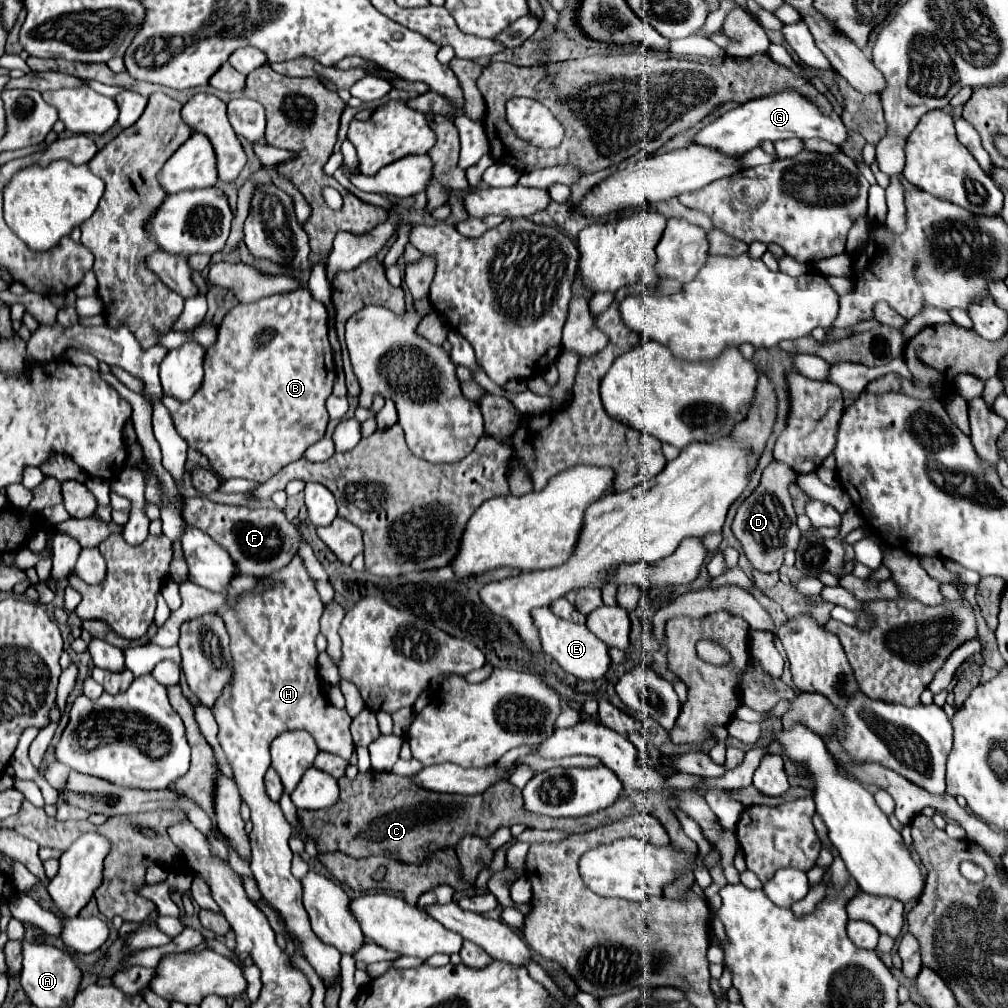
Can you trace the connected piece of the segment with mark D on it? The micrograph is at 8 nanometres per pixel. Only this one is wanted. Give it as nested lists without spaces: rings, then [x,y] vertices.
[[[773,461],[761,477],[759,487],[743,501],[743,505],[737,511],[737,517],[733,519],[731,531],[735,539],[741,543],[747,559],[751,561],[753,569],[763,573],[775,573],[783,565],[783,555],[789,549],[795,549],[799,543],[799,529],[791,529],[795,525],[795,511],[791,505],[789,485],[795,483],[797,473],[791,471],[785,463]]]

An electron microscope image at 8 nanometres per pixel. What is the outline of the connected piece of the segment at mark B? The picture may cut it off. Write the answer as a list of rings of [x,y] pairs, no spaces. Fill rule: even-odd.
[[[297,289],[297,291],[289,291],[289,293],[277,293],[277,295],[271,295],[271,297],[263,297],[263,299],[253,301],[253,303],[239,303],[237,307],[233,307],[223,317],[223,321],[221,321],[221,325],[217,329],[217,341],[207,349],[203,387],[189,401],[179,401],[179,399],[173,399],[173,397],[163,397],[163,405],[169,409],[171,417],[173,417],[173,423],[177,427],[177,433],[187,441],[187,445],[191,449],[199,451],[201,455],[205,455],[209,459],[213,471],[221,479],[239,477],[239,479],[263,483],[263,481],[271,479],[275,473],[279,473],[285,465],[303,459],[303,453],[307,451],[307,447],[311,447],[313,443],[317,443],[319,439],[323,439],[323,435],[327,431],[327,423],[329,423],[325,401],[331,395],[333,381],[335,381],[335,363],[333,363],[331,345],[329,345],[329,339],[327,339],[327,309],[325,309],[325,305],[317,303],[309,295],[309,291]]]

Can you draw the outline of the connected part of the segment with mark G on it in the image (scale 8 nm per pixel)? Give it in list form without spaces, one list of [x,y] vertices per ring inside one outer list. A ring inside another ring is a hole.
[[[787,89],[781,93],[747,101],[727,111],[723,117],[715,119],[703,131],[699,131],[695,137],[695,143],[707,145],[707,147],[719,147],[719,151],[723,151],[725,155],[737,155],[737,153],[743,155],[759,147],[761,141],[765,139],[777,141],[777,139],[791,139],[791,137],[799,137],[799,139],[819,137],[829,143],[841,145],[847,139],[847,129],[843,127],[843,121],[837,113],[825,115],[823,111],[819,111],[819,107],[811,99],[807,99],[805,95],[793,89]]]

